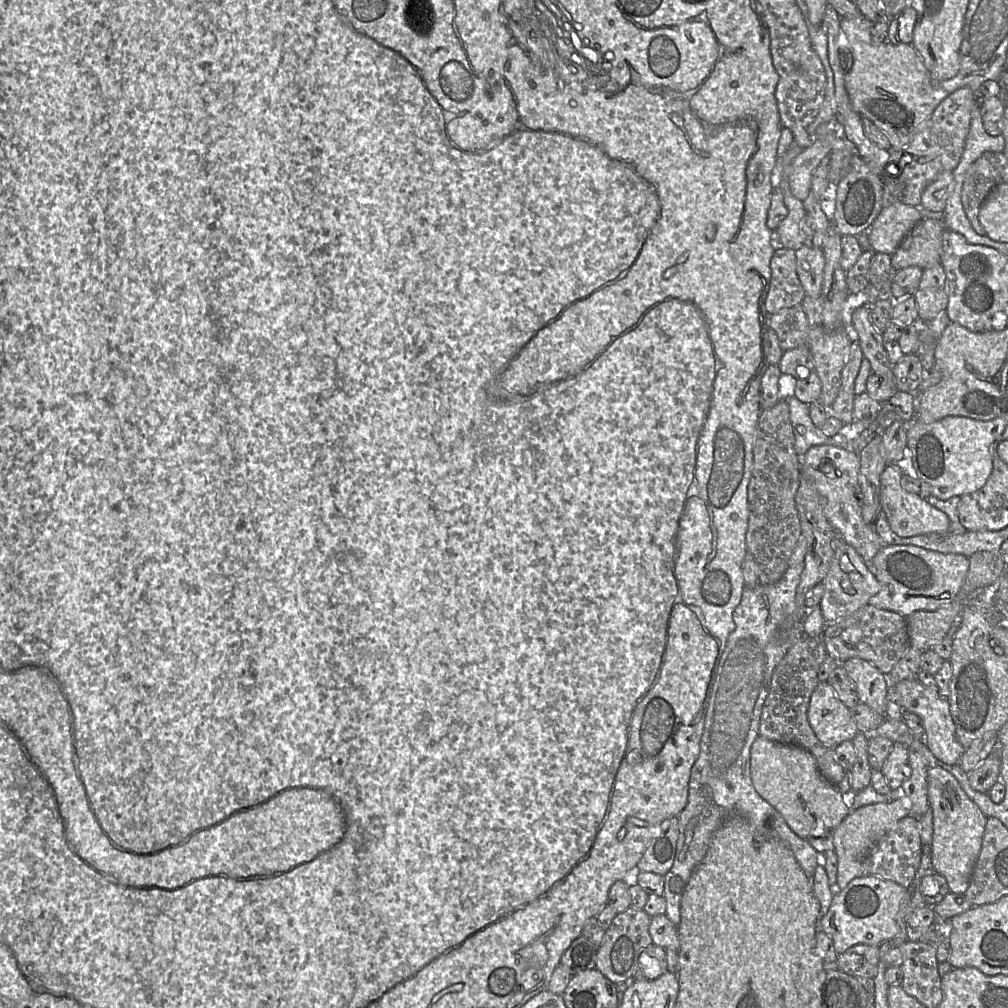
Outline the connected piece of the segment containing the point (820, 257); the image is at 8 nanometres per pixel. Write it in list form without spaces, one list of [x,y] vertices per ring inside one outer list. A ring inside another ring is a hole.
[[[804,244],[796,252],[797,274],[805,295],[819,297],[822,293],[825,257],[822,249]]]

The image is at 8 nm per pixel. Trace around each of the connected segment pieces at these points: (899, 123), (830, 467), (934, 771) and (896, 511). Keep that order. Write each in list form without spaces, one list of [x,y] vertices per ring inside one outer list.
[[[841,18],[840,26],[853,54],[853,65],[845,76],[845,87],[854,110],[871,120],[887,136],[891,147],[901,149],[910,143],[920,127],[931,117],[936,107],[946,98],[946,93],[935,84],[912,44],[874,43],[871,28],[874,25],[864,18]]]
[[[816,445],[799,457],[800,476],[809,481],[821,498],[824,500],[824,514],[835,530],[842,533],[847,544],[851,545],[861,558],[870,564],[884,546],[884,543],[873,525],[866,524],[862,518],[861,508],[857,498],[857,488],[859,486],[860,463],[858,454],[835,445]]]
[[[929,767],[927,786],[933,818],[931,843],[933,868],[946,879],[951,893],[964,894],[981,850],[987,817],[966,795],[955,777],[943,768]]]
[[[888,464],[880,477],[880,504],[888,524],[893,532],[901,537],[912,537],[923,534],[946,534],[949,532],[949,517],[933,507],[926,499],[907,492],[901,485],[905,465]]]

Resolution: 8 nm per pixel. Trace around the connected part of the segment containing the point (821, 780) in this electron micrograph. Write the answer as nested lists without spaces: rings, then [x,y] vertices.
[[[758,736],[750,750],[750,773],[758,794],[784,818],[802,839],[817,832],[834,830],[849,814],[847,797],[819,771],[815,757],[805,748],[778,743]]]

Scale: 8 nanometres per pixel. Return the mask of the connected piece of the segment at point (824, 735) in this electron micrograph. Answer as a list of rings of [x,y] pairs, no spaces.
[[[828,681],[819,682],[813,691],[807,715],[816,737],[829,749],[834,749],[844,741],[852,741],[859,732],[849,708],[839,700]]]

